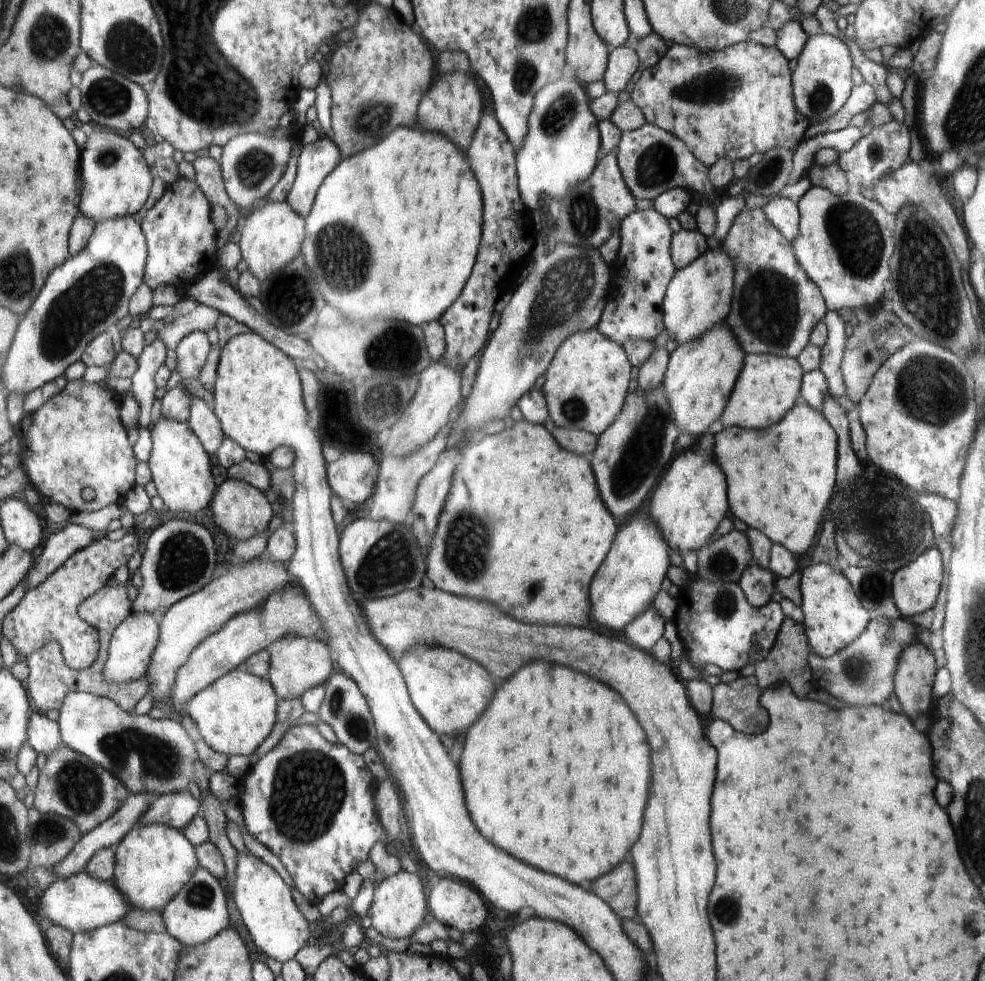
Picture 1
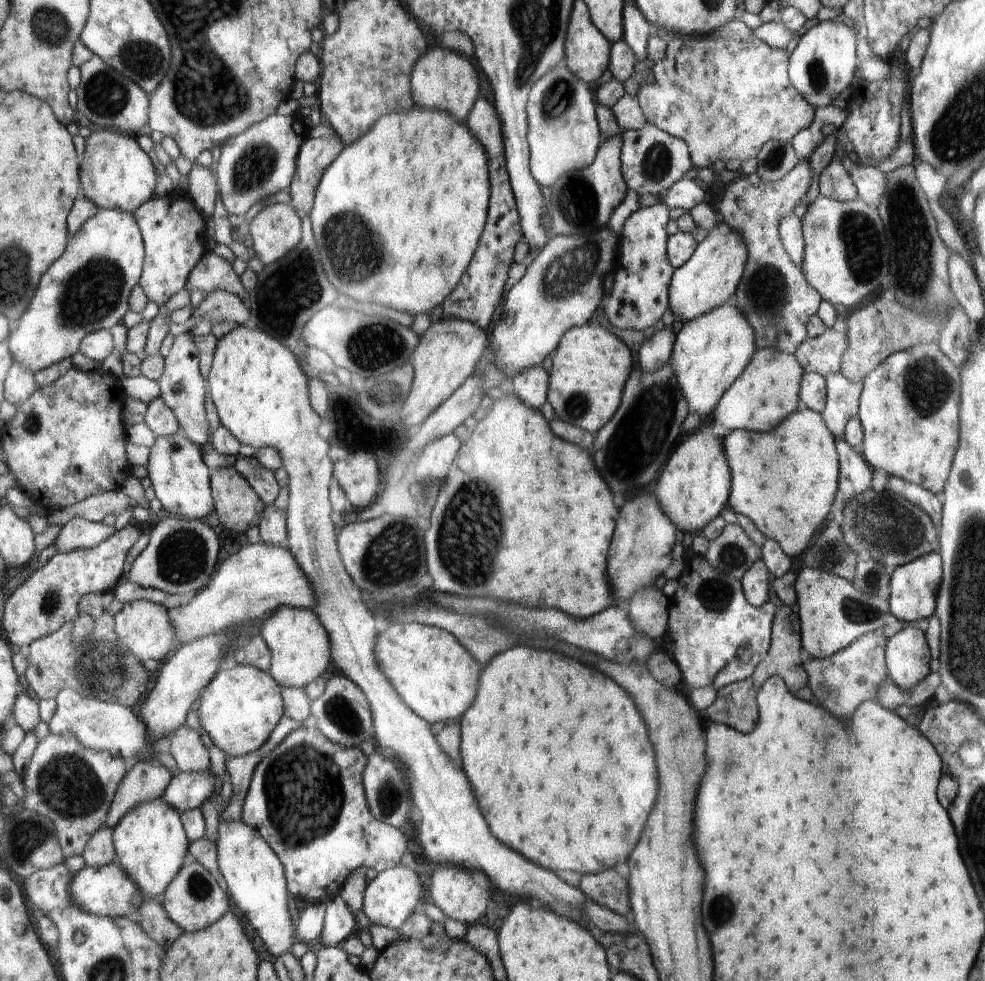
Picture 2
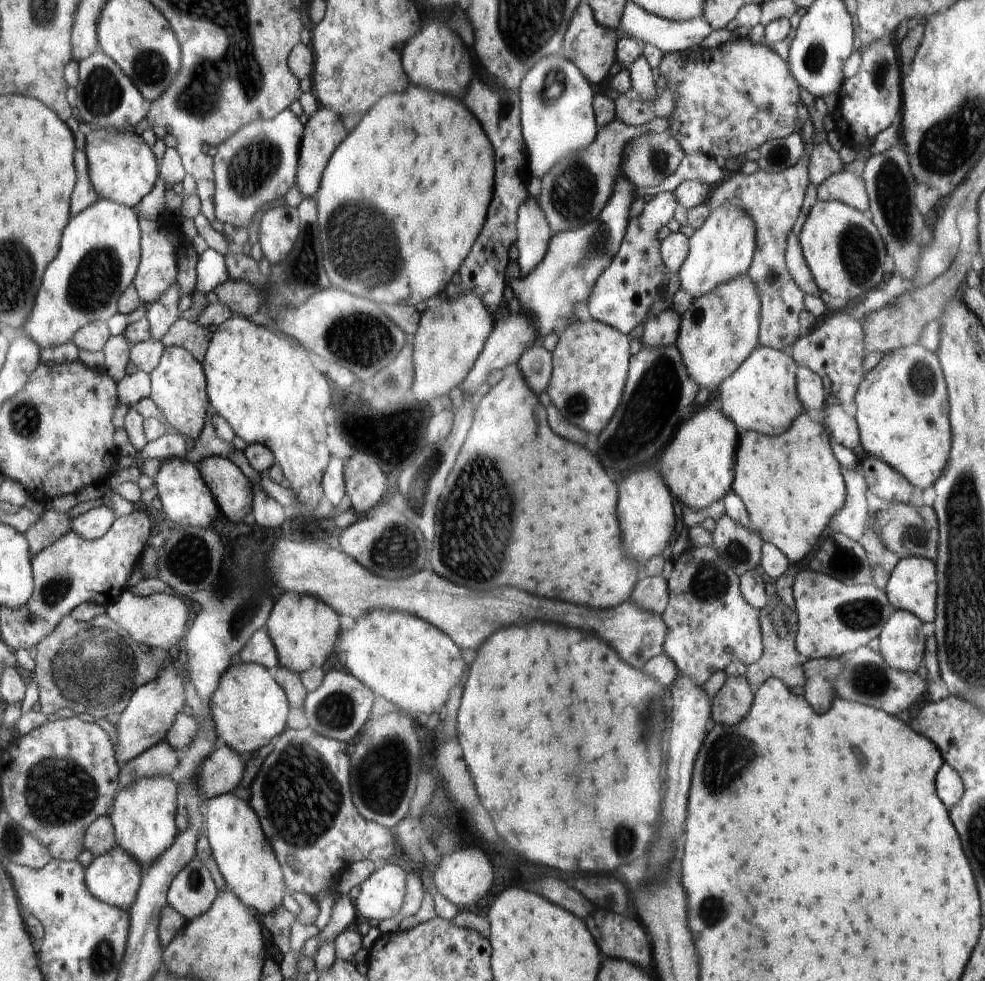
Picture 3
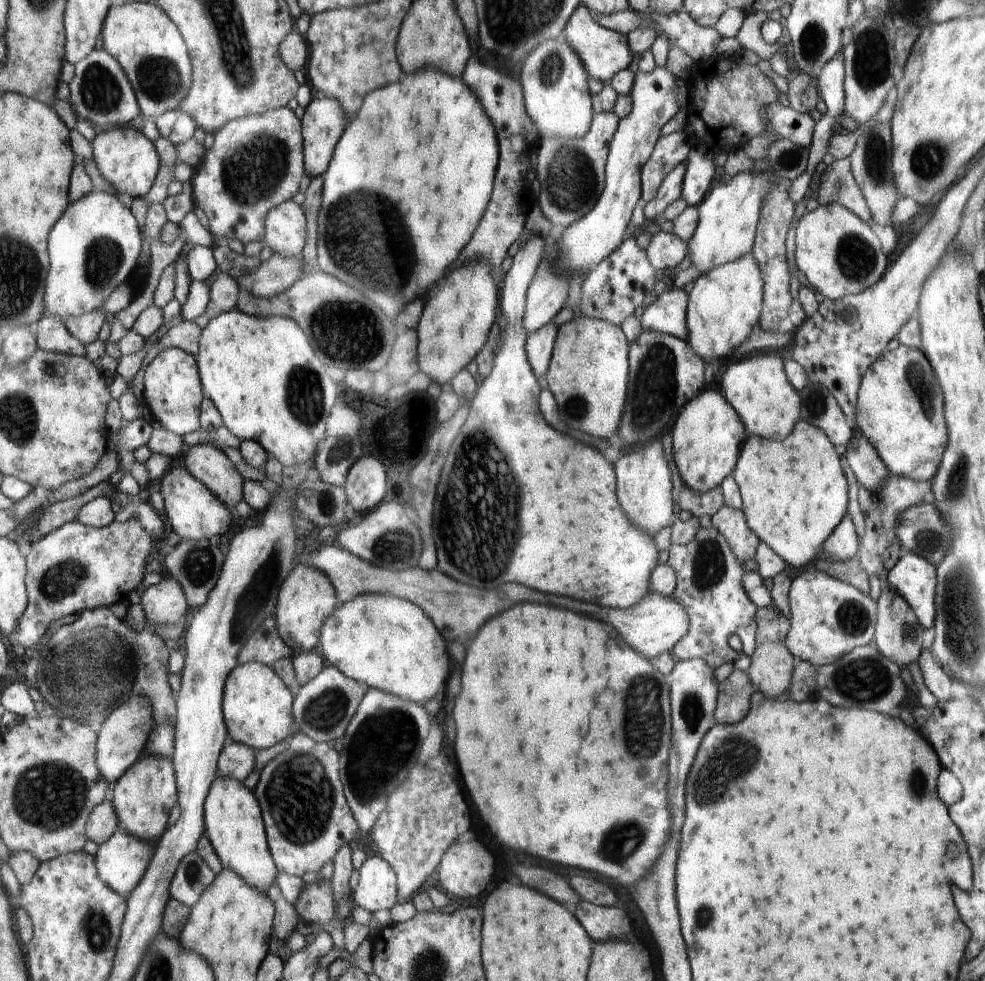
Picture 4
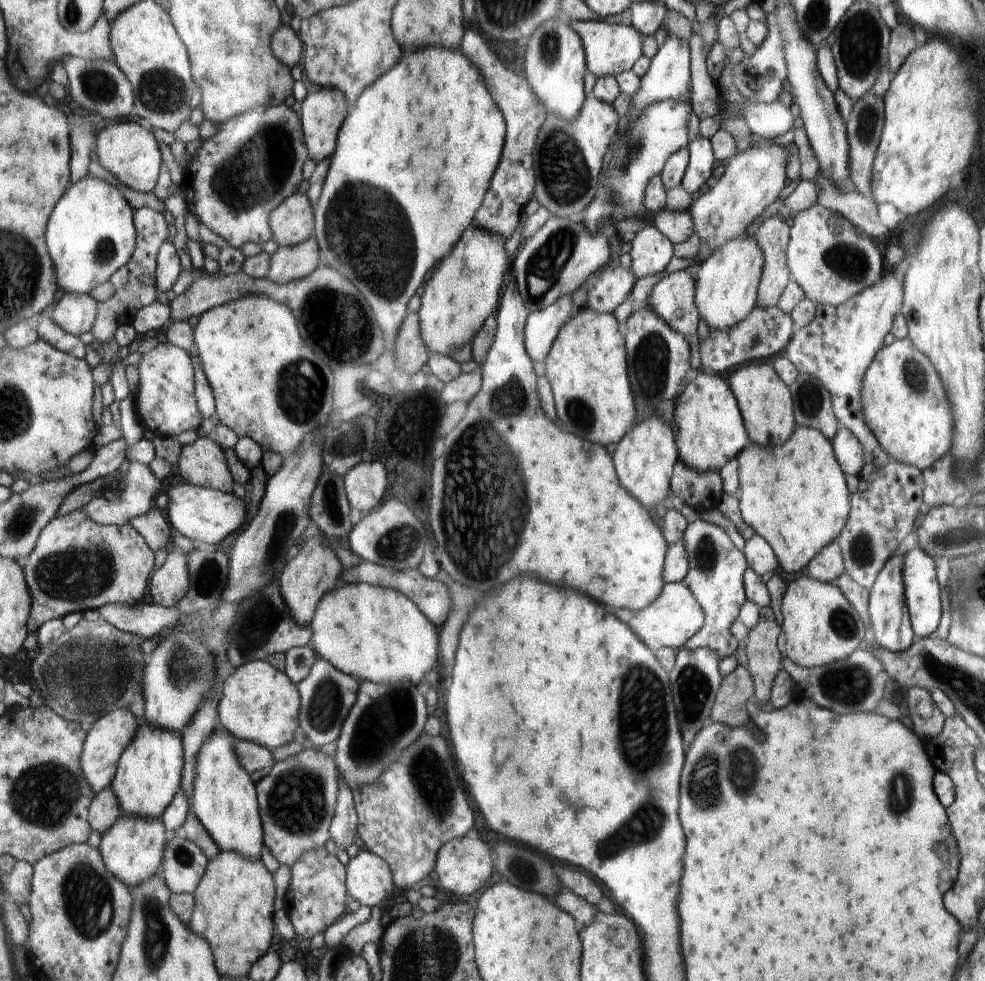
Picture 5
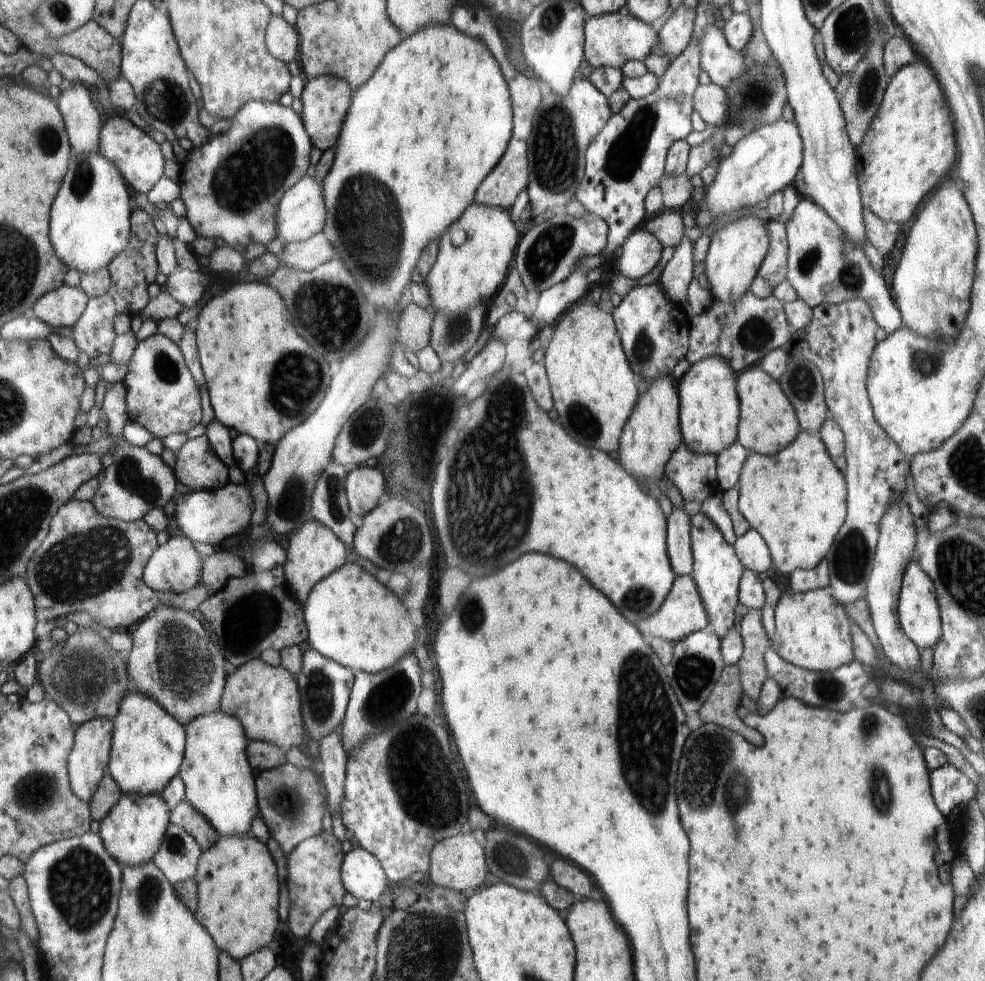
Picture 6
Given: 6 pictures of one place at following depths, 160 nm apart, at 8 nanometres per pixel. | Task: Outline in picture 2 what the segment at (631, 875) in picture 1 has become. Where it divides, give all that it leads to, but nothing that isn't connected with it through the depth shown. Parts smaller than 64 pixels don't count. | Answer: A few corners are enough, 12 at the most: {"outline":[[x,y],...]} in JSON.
{"outline":[[616,870],[582,876],[596,904],[629,917],[628,882]]}

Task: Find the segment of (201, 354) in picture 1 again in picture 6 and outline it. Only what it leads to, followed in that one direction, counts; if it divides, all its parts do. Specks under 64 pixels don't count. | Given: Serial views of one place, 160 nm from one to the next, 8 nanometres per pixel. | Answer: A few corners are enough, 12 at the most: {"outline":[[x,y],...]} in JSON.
{"outline":[[155,333],[127,368],[130,422],[159,439],[200,424],[178,343]]}

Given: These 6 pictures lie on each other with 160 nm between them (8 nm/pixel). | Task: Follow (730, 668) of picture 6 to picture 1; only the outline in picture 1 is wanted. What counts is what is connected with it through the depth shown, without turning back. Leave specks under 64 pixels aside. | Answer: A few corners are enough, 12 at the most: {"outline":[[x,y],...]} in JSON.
{"outline":[[754,675],[713,688],[711,714],[760,734],[768,712]]}

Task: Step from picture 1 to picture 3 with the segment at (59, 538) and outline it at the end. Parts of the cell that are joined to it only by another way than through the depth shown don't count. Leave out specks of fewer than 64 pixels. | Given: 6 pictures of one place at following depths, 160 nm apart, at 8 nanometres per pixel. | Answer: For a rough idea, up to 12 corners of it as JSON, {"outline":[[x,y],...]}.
{"outline":[[97,507],[71,520],[86,540],[102,538],[113,526],[112,508]]}

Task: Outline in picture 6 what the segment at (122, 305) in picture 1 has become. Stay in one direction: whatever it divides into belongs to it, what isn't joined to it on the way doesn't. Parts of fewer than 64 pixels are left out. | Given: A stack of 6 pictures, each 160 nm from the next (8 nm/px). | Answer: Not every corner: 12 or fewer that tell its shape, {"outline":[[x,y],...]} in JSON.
{"outline":[[102,154],[70,160],[56,253],[108,268],[129,244],[130,194]]}

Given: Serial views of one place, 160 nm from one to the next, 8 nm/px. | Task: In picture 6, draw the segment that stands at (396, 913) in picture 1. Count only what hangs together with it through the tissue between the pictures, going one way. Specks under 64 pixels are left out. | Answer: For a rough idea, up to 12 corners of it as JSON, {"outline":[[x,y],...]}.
{"outline":[[354,848],[341,864],[346,892],[374,904],[388,886],[381,861]]}

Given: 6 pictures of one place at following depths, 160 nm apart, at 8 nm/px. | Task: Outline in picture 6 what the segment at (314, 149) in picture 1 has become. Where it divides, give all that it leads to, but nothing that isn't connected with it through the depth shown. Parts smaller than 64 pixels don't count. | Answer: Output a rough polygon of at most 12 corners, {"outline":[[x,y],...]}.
{"outline":[[308,79],[301,96],[306,132],[320,152],[340,142],[350,84]]}

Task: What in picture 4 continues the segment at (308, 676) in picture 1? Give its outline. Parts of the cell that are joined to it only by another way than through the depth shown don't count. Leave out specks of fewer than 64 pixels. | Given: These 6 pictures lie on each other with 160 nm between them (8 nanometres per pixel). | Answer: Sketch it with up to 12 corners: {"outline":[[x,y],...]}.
{"outline":[[301,562],[274,620],[293,656],[316,651],[340,606],[330,579]]}

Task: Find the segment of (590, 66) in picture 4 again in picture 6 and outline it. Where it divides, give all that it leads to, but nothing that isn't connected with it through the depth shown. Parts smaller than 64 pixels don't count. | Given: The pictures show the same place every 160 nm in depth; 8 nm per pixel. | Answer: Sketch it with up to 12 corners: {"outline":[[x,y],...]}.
{"outline":[[630,13],[586,20],[585,57],[594,69],[643,61],[656,42]]}

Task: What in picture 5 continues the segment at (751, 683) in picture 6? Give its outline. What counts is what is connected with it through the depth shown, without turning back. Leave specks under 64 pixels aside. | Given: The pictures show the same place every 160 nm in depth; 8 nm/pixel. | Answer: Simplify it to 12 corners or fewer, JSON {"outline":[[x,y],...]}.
{"outline":[[771,606],[761,607],[747,636],[753,700],[772,699],[783,667],[777,647],[781,625]]}

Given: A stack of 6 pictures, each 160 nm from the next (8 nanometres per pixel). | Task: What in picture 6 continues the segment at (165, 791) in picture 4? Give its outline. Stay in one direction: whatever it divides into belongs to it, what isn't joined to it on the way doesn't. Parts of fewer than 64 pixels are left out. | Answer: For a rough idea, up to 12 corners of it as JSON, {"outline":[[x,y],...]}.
{"outline":[[136,690],[112,720],[122,793],[160,795],[181,772],[185,727]]}

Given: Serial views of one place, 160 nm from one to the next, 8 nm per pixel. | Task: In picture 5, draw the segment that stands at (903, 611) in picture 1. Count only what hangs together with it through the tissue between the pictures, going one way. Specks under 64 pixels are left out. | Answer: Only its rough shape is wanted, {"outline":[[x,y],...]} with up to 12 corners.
{"outline":[[904,555],[914,634],[930,637],[942,618],[934,560]]}

